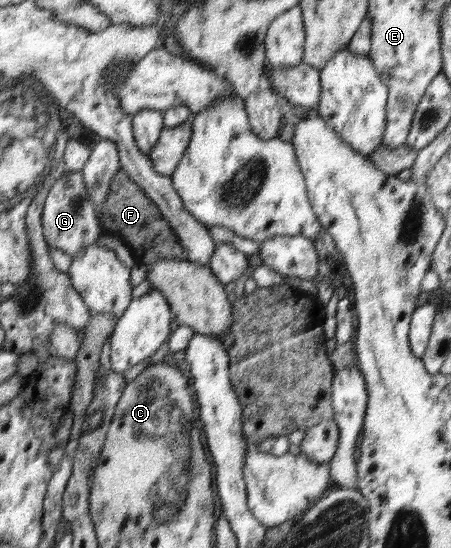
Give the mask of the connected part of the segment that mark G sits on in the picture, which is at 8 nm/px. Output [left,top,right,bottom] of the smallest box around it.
[42,171,101,257]

